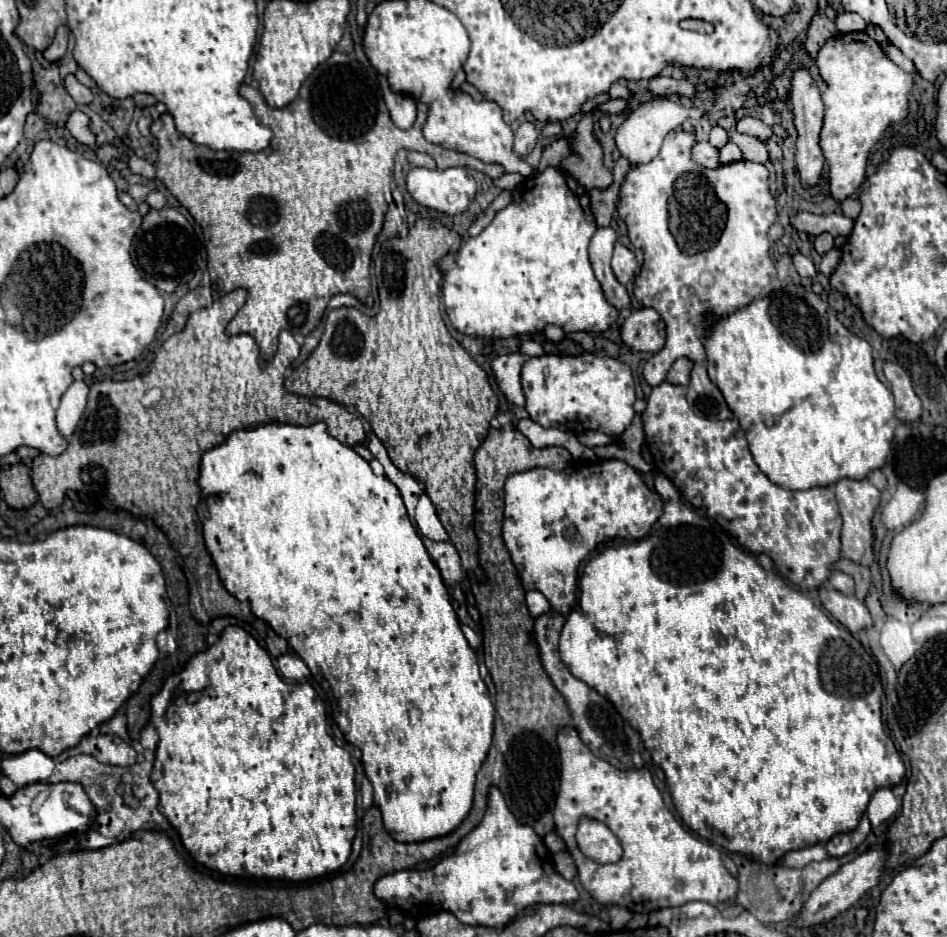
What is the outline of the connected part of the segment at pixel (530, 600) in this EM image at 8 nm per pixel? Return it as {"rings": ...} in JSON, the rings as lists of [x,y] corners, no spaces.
{"rings":[[[538,590],[526,592],[526,604],[528,604],[528,610],[530,610],[530,614],[534,618],[538,618],[538,616],[542,616],[542,614],[546,614],[550,610],[550,602]]]}

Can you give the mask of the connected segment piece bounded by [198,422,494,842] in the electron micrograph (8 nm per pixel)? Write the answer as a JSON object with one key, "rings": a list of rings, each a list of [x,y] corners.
{"rings":[[[322,422],[314,426],[264,424],[256,426],[254,430],[236,430],[226,438],[224,444],[204,454],[198,484],[202,492],[210,492],[210,496],[206,498],[206,506],[210,512],[210,520],[220,530],[214,564],[218,568],[222,584],[240,602],[248,602],[252,612],[268,622],[278,636],[288,640],[292,650],[308,664],[314,680],[326,694],[330,694],[338,728],[350,744],[362,750],[364,772],[374,788],[374,804],[380,808],[384,826],[390,836],[396,842],[420,842],[442,838],[454,832],[472,808],[476,772],[480,770],[492,743],[494,706],[486,684],[478,674],[476,654],[460,630],[460,622],[450,604],[450,596],[442,582],[440,570],[432,562],[422,538],[408,520],[400,490],[388,478],[374,476],[370,464],[352,448],[332,438]]]}

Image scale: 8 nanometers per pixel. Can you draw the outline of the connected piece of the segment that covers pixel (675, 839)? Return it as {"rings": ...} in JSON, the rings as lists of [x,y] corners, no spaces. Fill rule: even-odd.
{"rings":[[[564,726],[558,732],[560,748],[560,790],[554,806],[556,832],[564,838],[576,862],[582,886],[602,904],[616,904],[630,912],[652,912],[668,906],[702,900],[708,904],[728,902],[736,896],[738,880],[724,868],[720,852],[698,840],[664,806],[660,790],[646,768],[618,770],[606,760],[596,758],[580,740],[576,728]],[[580,816],[604,822],[620,840],[624,854],[616,864],[596,864],[584,856],[574,832]]]}

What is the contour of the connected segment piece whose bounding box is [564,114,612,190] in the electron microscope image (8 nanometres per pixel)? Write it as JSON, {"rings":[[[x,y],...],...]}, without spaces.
{"rings":[[[586,114],[576,128],[574,152],[564,160],[564,172],[570,174],[586,190],[608,188],[612,184],[612,174],[602,162],[602,148],[592,136],[594,114]]]}

